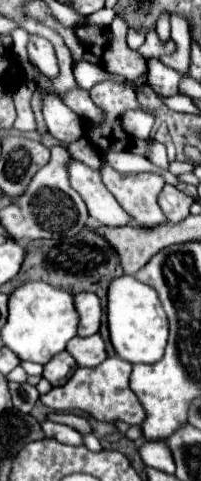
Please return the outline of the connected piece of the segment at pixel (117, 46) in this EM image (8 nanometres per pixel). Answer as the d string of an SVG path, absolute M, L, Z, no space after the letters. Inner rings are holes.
M114 19L110 29L116 35L116 39L104 51L104 57L102 57L104 67L110 73L124 75L128 81L138 79L146 71L146 61L136 51L128 49L128 45L126 45L128 27L124 27L124 23L120 23L120 19Z

